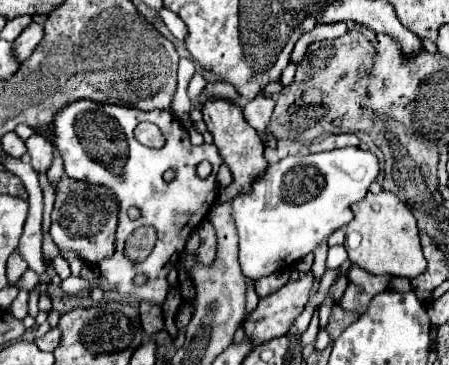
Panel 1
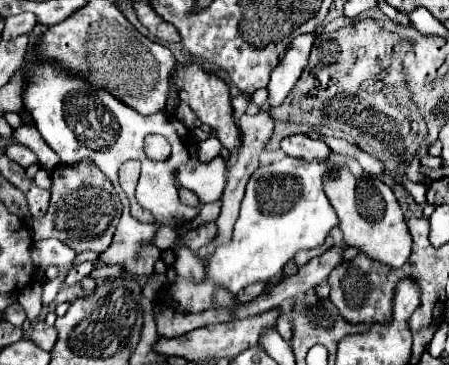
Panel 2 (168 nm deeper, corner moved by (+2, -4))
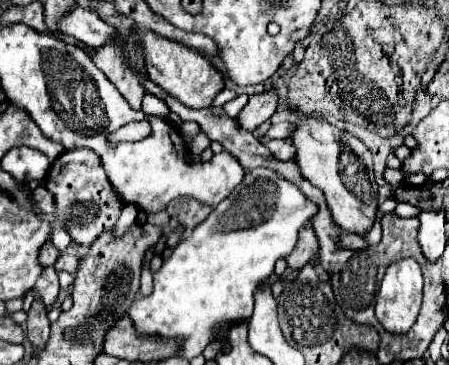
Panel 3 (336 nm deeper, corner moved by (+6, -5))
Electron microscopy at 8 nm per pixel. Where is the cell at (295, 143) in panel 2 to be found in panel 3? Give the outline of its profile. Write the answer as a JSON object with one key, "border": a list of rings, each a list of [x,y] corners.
{"border":[[[273,139],[267,141],[265,147],[273,153],[273,157],[277,157],[279,161],[291,161],[293,159],[293,145],[289,145],[287,139]]]}

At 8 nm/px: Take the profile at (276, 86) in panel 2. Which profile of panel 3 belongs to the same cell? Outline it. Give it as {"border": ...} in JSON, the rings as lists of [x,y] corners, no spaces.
{"border":[[[265,91],[259,95],[251,95],[247,105],[241,109],[237,115],[237,123],[245,131],[255,131],[261,123],[265,123],[273,113],[277,105],[277,93],[275,91]]]}

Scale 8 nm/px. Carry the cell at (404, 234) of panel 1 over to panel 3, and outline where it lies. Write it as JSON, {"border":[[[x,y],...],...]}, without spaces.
{"border":[[[325,117],[303,119],[295,123],[289,135],[295,145],[295,163],[301,175],[325,193],[327,207],[333,213],[335,223],[343,231],[353,231],[365,235],[373,225],[377,211],[377,183],[373,177],[373,157],[371,151],[355,135],[337,129]]]}

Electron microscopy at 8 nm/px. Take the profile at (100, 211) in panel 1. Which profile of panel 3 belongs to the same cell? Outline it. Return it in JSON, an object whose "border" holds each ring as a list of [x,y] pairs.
{"border":[[[71,149],[57,157],[51,165],[49,177],[45,179],[45,187],[55,195],[55,215],[79,245],[91,245],[97,233],[111,229],[121,215],[121,199],[113,191],[101,159],[97,157],[97,153],[93,153],[93,149]]]}

